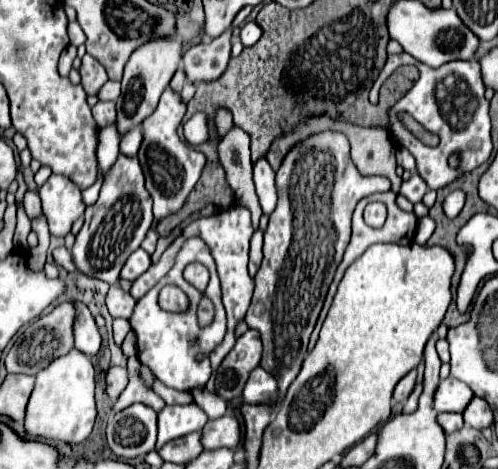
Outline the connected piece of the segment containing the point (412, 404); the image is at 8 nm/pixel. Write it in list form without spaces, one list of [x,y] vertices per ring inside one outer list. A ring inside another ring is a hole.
[[[416,384],[414,386],[414,390],[412,390],[412,394],[408,396],[408,400],[406,400],[406,404],[404,404],[404,414],[412,414],[416,408],[418,408],[418,398],[420,398],[420,394],[422,394],[422,384]]]

